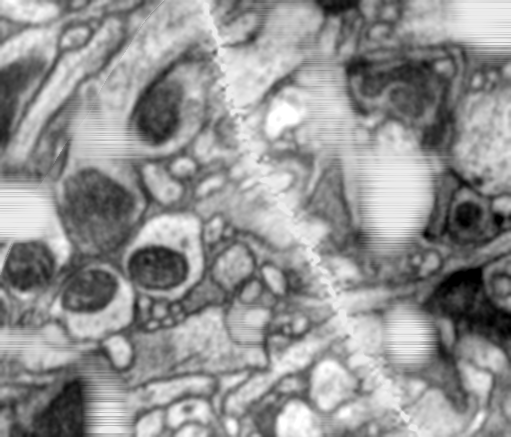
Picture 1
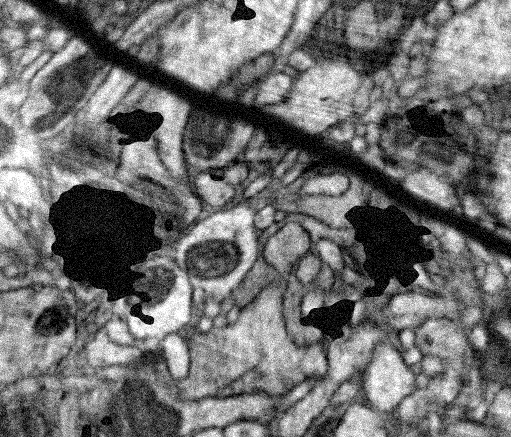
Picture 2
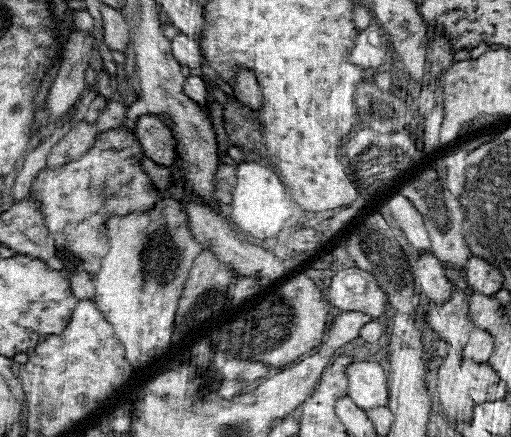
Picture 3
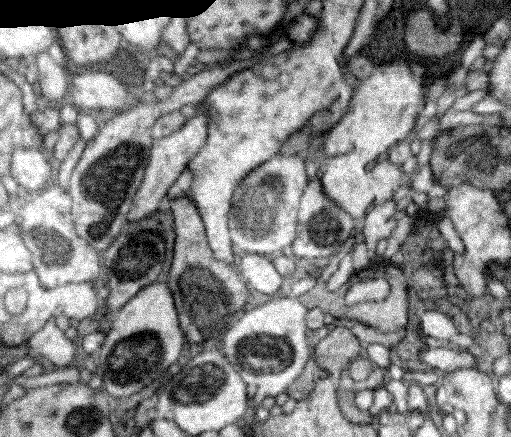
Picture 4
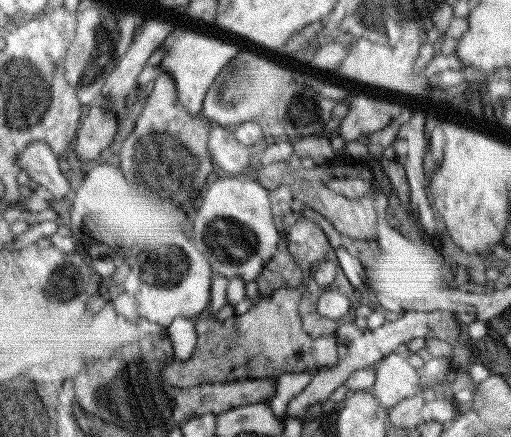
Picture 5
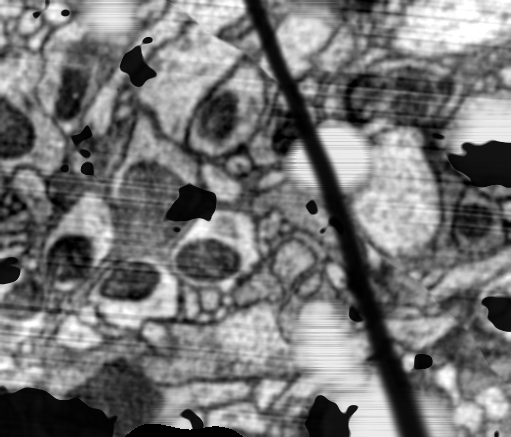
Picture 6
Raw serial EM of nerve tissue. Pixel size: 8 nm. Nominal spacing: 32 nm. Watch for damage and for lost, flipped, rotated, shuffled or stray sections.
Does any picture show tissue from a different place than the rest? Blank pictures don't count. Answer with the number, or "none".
3

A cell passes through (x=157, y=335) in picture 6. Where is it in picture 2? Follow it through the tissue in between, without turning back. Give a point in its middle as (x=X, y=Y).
(x=175, y=350)

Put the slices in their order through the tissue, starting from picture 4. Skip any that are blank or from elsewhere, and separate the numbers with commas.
4, 2, 1, 5, 6

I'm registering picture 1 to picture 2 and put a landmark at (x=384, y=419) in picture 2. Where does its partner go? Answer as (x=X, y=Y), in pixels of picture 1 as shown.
(x=323, y=419)

